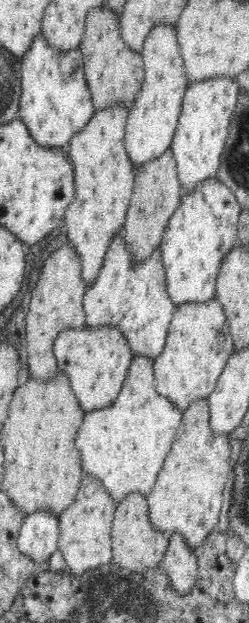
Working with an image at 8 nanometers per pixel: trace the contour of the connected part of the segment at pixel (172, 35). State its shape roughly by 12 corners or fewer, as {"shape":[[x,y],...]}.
{"shape":[[153,27],[129,109],[135,167],[172,147],[188,85],[176,27]]}

